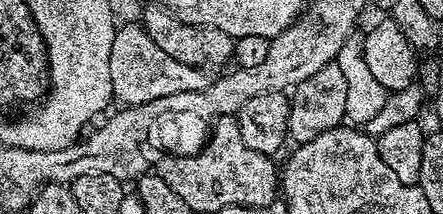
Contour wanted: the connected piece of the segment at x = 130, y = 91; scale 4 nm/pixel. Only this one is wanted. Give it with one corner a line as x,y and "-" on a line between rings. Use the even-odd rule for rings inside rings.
120,24
115,31
113,47
109,56
110,78
114,96
127,107
148,105
151,101
161,99
165,95
184,93
185,91
197,91
205,89
209,84
202,68
186,65
173,55
165,55
157,43
149,39
149,35
143,29
142,24

